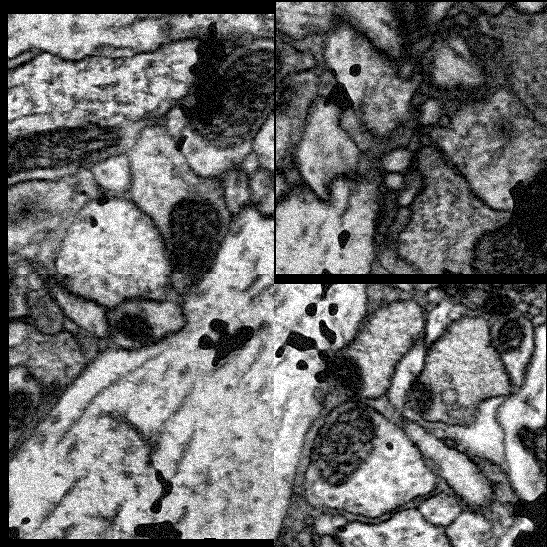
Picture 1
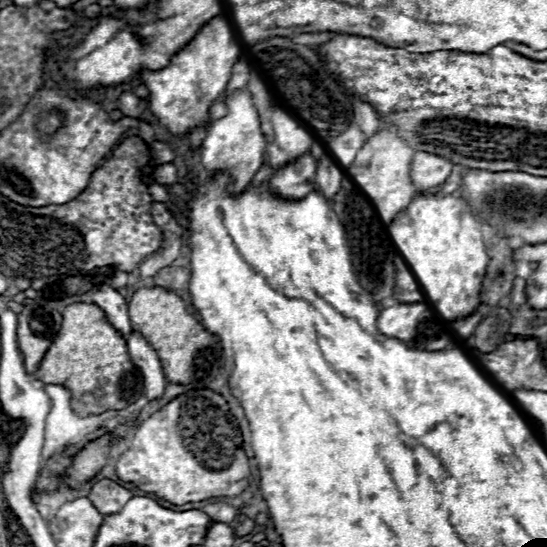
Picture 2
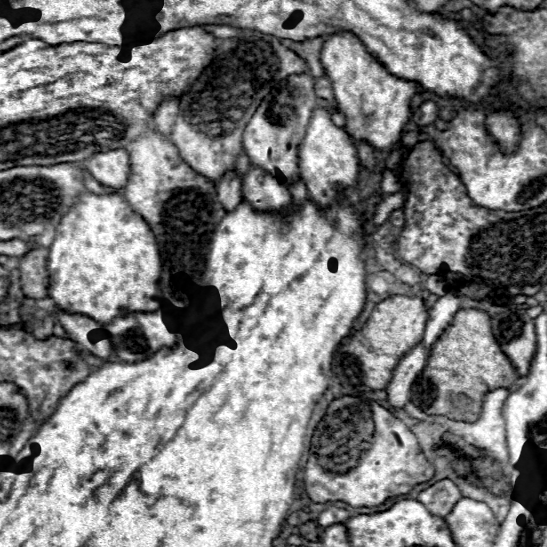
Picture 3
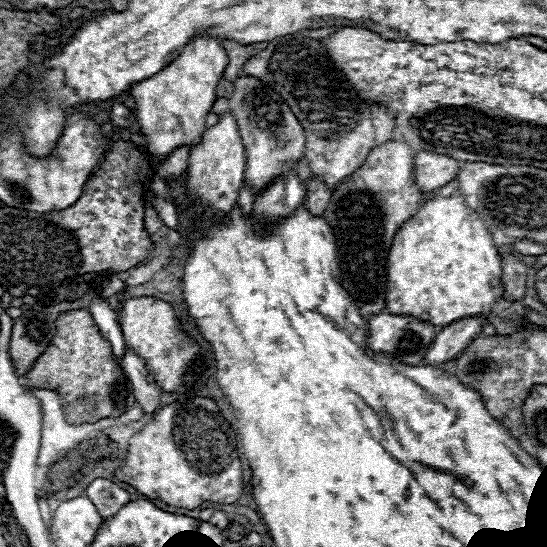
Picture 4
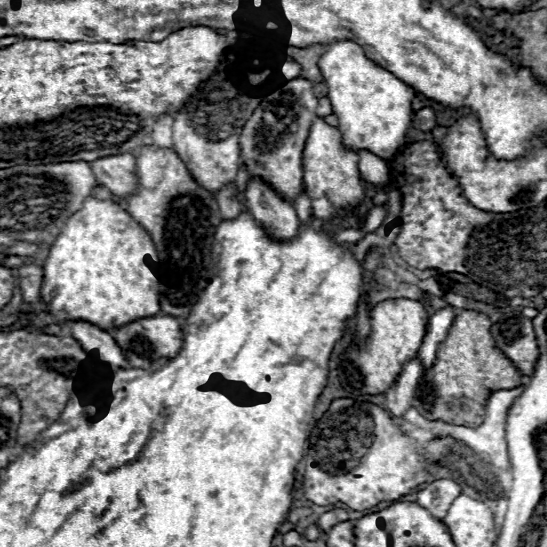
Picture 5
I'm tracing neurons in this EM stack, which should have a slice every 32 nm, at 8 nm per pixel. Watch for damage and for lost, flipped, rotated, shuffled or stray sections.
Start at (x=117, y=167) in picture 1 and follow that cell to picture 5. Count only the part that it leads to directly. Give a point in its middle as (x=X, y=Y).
(x=118, y=173)

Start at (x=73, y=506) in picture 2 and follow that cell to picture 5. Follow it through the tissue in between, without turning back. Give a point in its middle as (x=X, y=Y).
(x=473, y=524)

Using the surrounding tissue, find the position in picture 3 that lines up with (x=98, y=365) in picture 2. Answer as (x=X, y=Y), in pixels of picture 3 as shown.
(x=454, y=369)

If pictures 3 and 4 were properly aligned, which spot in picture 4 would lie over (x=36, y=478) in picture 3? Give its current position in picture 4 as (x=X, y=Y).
(x=510, y=478)

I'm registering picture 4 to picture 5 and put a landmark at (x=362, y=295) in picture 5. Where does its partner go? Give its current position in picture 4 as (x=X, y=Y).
(x=184, y=295)

